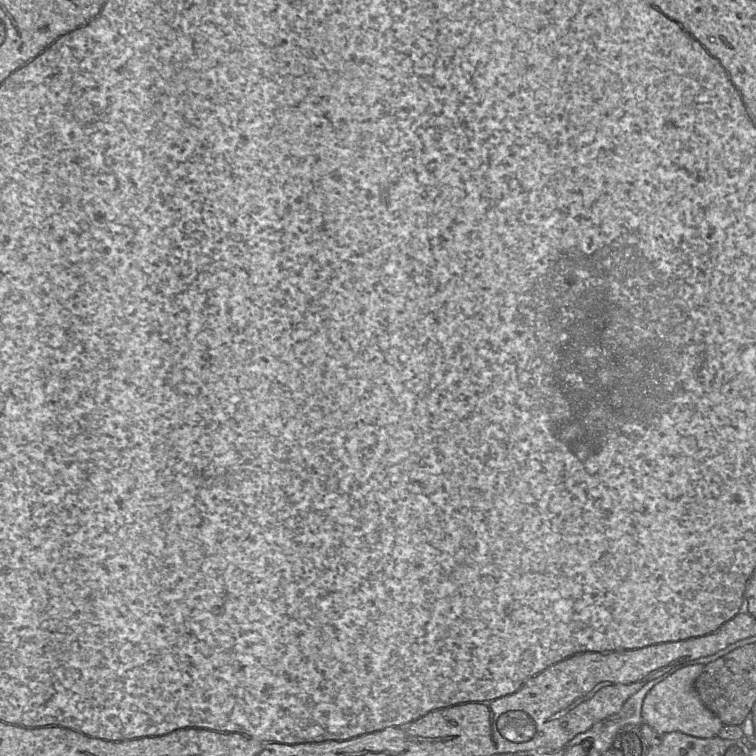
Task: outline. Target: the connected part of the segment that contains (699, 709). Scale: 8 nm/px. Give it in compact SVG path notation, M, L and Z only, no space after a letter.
M680 665L646 694L642 703L642 722L648 724L660 734L682 732L697 738L718 736L724 724L701 701L695 689L695 681L702 673L704 665Z

